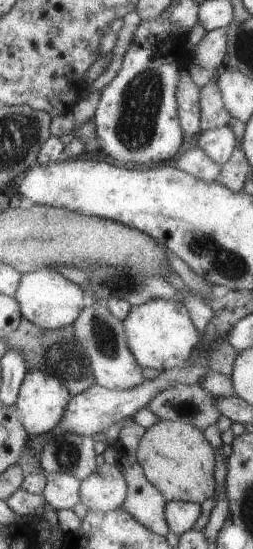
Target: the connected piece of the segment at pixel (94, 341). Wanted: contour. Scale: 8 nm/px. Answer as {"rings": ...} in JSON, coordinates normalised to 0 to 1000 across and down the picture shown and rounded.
{"rings":[[[403,548],[344,550],[285,592],[304,621],[336,632],[336,639],[352,647],[375,699],[447,712],[502,712],[565,698],[573,689],[561,668],[534,658],[502,632],[502,608],[486,599],[486,587],[439,574]]]}

